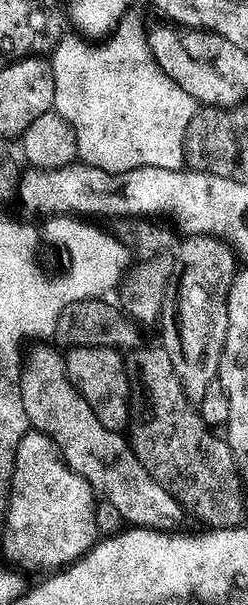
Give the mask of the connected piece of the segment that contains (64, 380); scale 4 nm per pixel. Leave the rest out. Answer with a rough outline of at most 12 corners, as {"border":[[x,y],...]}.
{"border":[[40,348],[20,373],[29,425],[129,525],[186,513]]}

